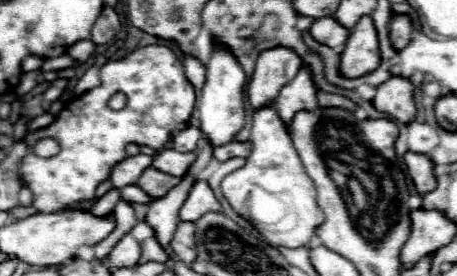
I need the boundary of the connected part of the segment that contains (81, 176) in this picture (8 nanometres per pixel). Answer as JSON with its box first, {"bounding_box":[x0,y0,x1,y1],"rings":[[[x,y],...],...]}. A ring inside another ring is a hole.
{"bounding_box":[19,45,195,213],"rings":[[[147,45],[147,47],[135,49],[121,61],[105,63],[101,67],[101,85],[99,87],[69,101],[49,127],[37,129],[27,135],[27,155],[21,161],[19,175],[23,175],[23,181],[33,191],[33,207],[37,211],[49,213],[49,211],[61,211],[67,207],[75,207],[81,201],[95,199],[97,185],[109,177],[115,163],[119,163],[121,159],[127,157],[125,150],[127,143],[149,145],[155,151],[163,149],[167,139],[177,135],[177,131],[183,131],[185,127],[189,127],[193,109],[195,109],[195,87],[189,83],[189,79],[185,79],[183,61],[171,47]],[[115,91],[123,91],[127,95],[127,107],[121,111],[113,111],[107,107],[107,99]],[[45,137],[53,137],[59,143],[61,149],[55,157],[35,155],[35,151],[33,151],[35,143]]]}

